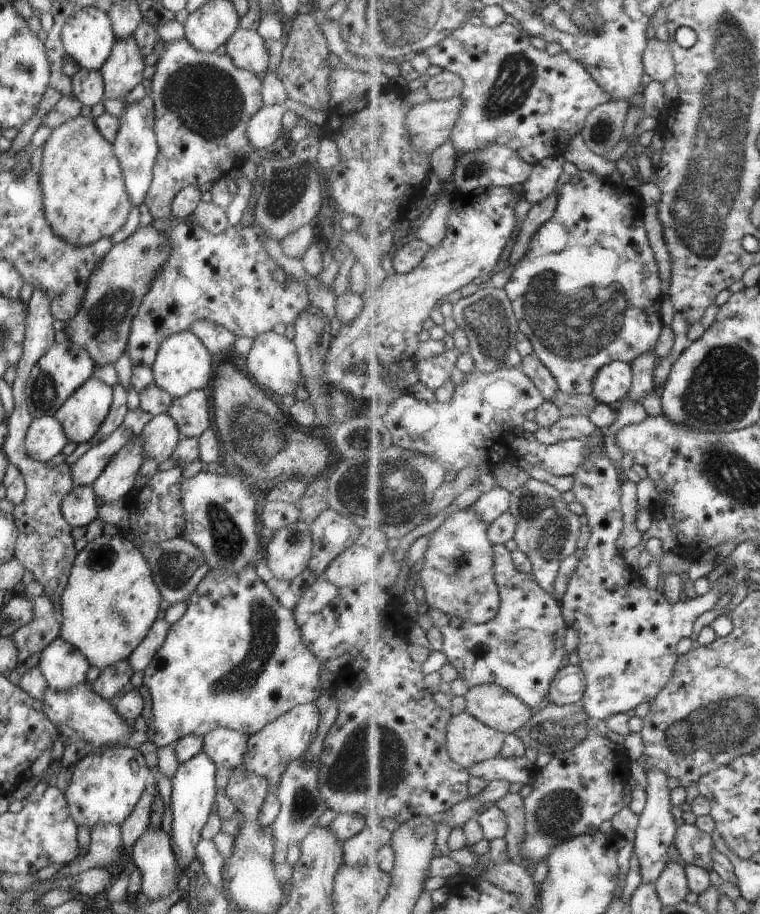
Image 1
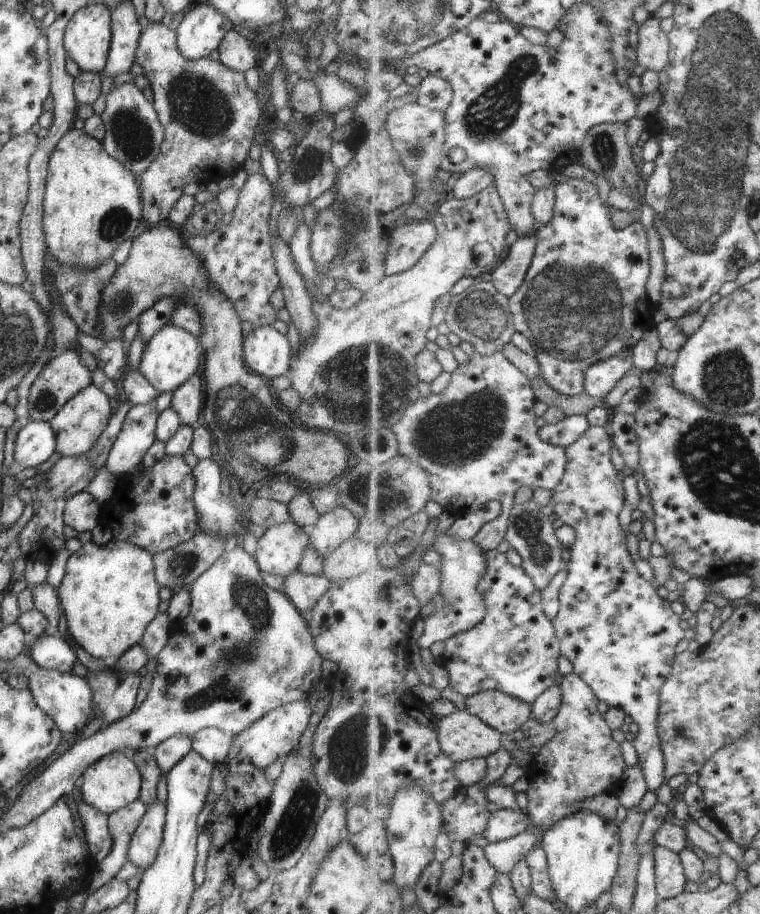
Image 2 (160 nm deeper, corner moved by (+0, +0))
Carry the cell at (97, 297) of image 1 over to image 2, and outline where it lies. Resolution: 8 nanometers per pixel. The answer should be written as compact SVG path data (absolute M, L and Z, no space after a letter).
M159 225L132 238L127 258L115 266L115 274L99 294L99 339L108 341L120 337L123 328L159 298L172 297L195 306L201 316L201 336L197 340L205 353L205 402L201 414L220 463L229 466L230 473L245 484L257 483L275 474L281 476L282 472L309 484L334 483L352 462L343 437L331 431L296 428L289 412L277 406L267 380L245 370L241 360L240 320L233 304L221 295L213 282L209 284L203 264L187 250L183 240L175 228Z

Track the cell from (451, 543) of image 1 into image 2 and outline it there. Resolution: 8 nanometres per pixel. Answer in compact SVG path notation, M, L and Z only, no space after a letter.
M439 534L432 548L439 552L441 561L438 563L443 583L438 593L443 602L440 609L424 618L424 633L419 639L419 648L428 648L435 642L447 641L459 632L469 631L479 626L487 618L487 600L479 588L479 582L487 574L487 553L475 540L455 542L449 536Z

